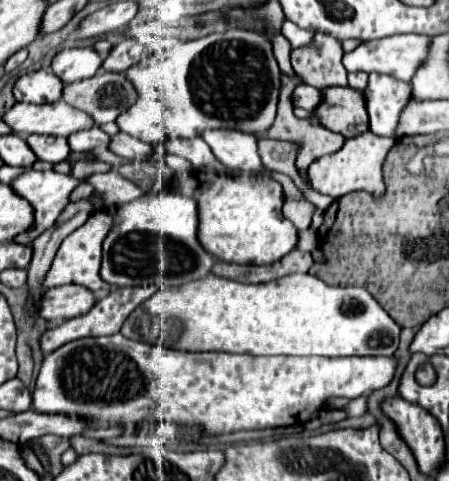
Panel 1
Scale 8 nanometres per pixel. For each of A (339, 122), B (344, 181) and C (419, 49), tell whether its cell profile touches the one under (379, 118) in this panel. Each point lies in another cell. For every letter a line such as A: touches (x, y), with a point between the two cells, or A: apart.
A: touches (367, 110)
B: touches (381, 136)
C: touches (390, 76)

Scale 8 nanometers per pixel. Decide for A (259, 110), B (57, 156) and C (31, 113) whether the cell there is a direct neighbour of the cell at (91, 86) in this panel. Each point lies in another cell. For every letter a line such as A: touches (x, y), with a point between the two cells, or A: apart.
A: touches (137, 93)
B: apart
C: touches (82, 110)

